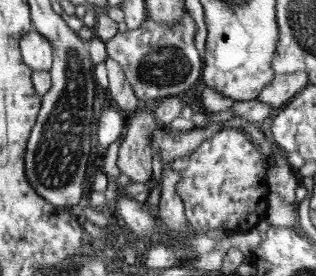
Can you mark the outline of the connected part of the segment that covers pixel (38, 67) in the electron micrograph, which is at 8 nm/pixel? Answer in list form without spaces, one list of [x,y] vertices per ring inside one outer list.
[[[37,30],[27,32],[20,41],[20,52],[24,64],[32,71],[50,71],[53,52],[50,41]]]

